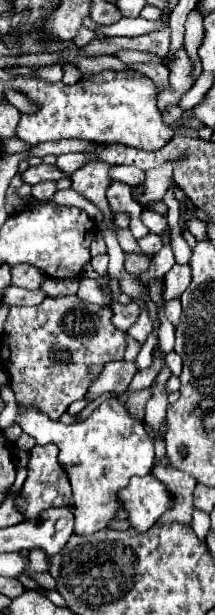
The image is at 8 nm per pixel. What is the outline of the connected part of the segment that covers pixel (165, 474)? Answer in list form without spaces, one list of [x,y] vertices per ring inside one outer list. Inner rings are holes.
[[[168,459],[158,461],[154,465],[152,473],[154,473],[156,479],[160,479],[162,483],[166,483],[166,487],[170,489],[170,493],[174,495],[174,509],[168,511],[166,515],[162,515],[162,519],[158,523],[162,525],[162,523],[168,523],[168,521],[178,521],[182,525],[190,525],[190,519],[192,519],[194,510],[194,487],[196,487],[198,481],[192,475],[184,473],[184,471],[172,469],[168,465]]]

